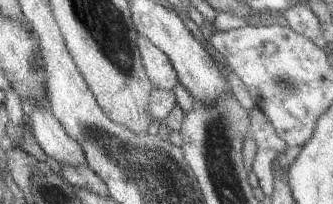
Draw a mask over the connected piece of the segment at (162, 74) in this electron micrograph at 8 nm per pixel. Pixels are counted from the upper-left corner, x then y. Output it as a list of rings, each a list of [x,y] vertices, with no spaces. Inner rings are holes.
[[[143,36],[140,37],[140,50],[154,87],[169,91],[176,90],[181,84],[181,78],[171,57],[157,47],[152,39]]]

